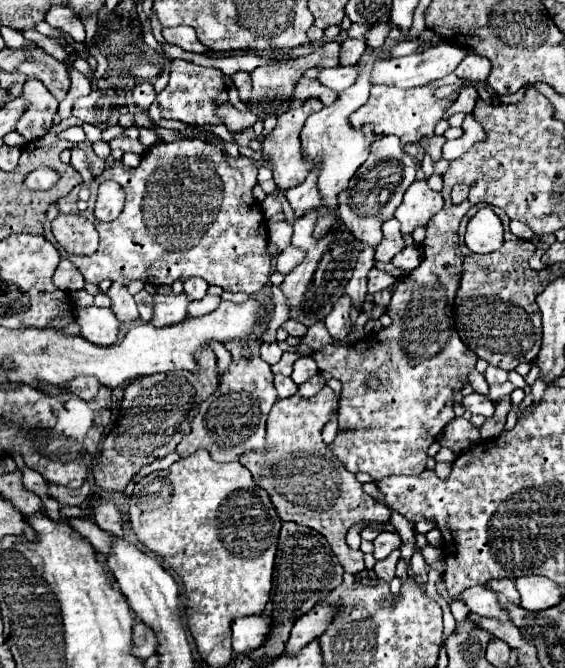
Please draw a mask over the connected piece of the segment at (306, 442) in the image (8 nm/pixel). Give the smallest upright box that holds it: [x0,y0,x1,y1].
[238,386,392,574]

